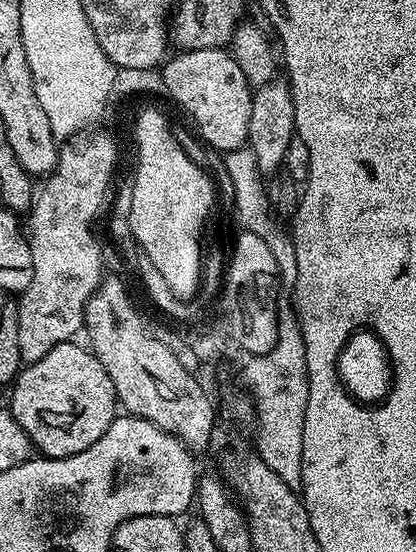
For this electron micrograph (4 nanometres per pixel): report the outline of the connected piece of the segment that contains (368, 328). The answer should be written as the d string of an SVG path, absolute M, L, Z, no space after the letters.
M357 323L357 327L349 327L349 335L341 339L337 355L333 355L333 379L337 379L337 391L345 395L345 403L353 403L357 411L385 411L385 407L389 407L389 399L393 399L393 391L397 391L397 359L393 359L389 339L381 335L377 323Z

